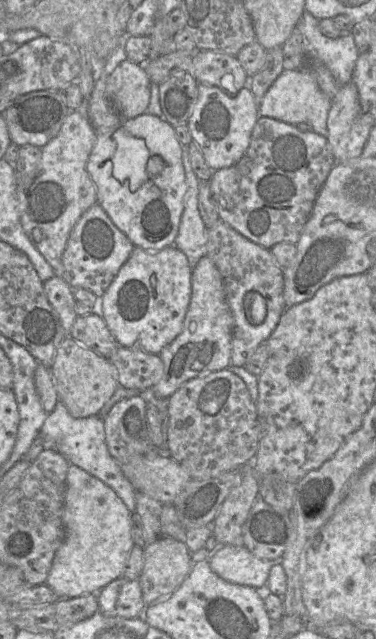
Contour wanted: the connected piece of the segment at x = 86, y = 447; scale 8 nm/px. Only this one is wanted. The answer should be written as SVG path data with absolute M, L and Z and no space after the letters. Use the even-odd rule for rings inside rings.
M58 402L47 415L38 436L45 443L45 449L54 449L60 453L71 465L80 467L90 475L109 486L123 501L130 512L136 508L136 491L124 476L121 465L110 455L104 431L103 417L99 415L85 418L74 418L66 407Z

